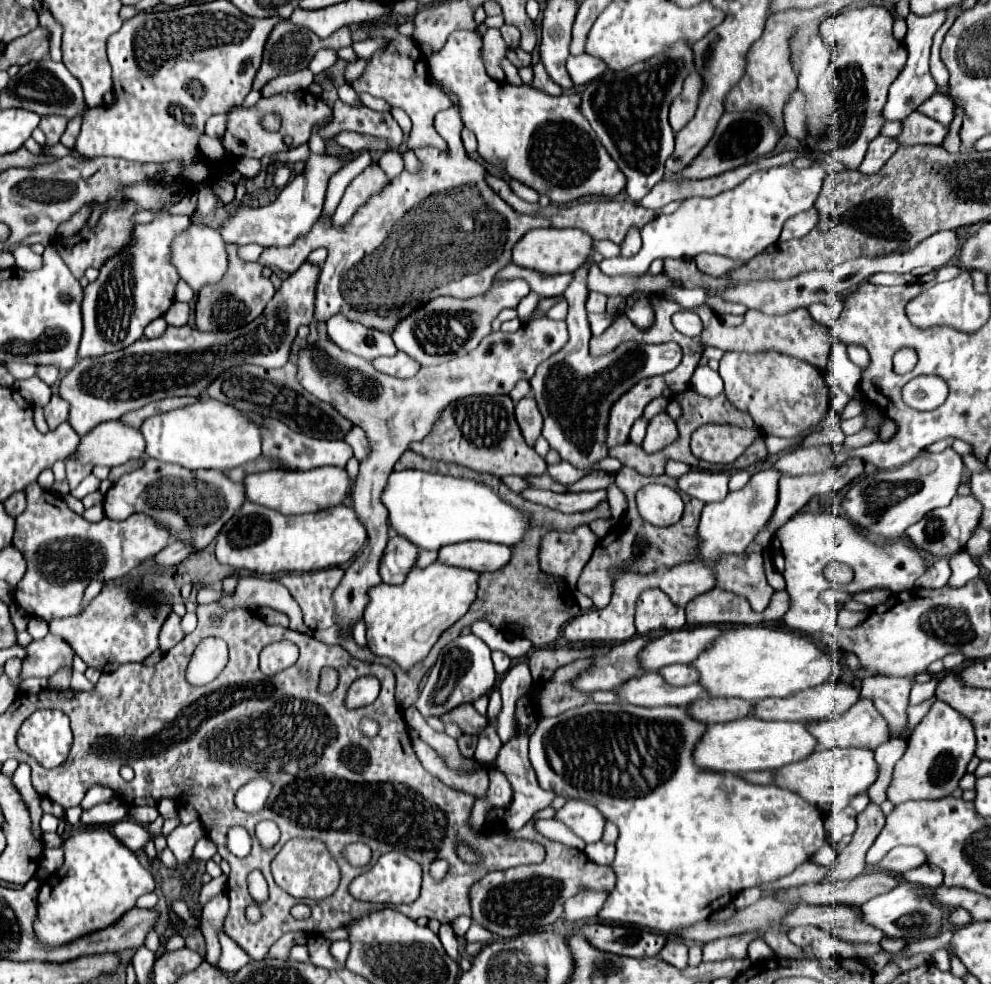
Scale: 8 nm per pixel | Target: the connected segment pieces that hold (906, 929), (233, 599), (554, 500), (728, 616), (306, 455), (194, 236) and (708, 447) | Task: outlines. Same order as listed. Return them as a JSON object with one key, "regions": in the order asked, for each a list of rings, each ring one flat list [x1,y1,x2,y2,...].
{"regions":[[[900,883,896,889,876,895,870,901,862,903,856,909,864,923,880,929,890,939,918,939,918,937,932,937,940,931,946,911,932,899,930,891,920,889,918,885]],[[240,577,234,593,230,597,222,597,220,605,224,611,242,607,242,609,258,609,258,607,270,607,276,611,282,611,292,621,292,631,314,635,302,621,302,611,298,603,292,599,288,589,284,585,278,585,276,579,262,579,262,577]],[[524,489,520,493,526,501,540,503,544,507,562,511,562,513,578,513,578,511,588,511,596,507,602,499,606,499,606,491,590,491,590,493,552,493,552,491,542,491,542,489]],[[720,589,706,591,686,605,688,625,708,625,708,623,738,623,752,625,760,623,762,617,754,613,744,597,726,593]],[[264,417,264,423,258,425,262,431,262,457,270,457,274,461,278,461,282,467,286,469,294,469,294,471,308,471,308,469,316,469,322,465,336,465,336,467,346,467,348,459,354,457,350,445,346,441,328,441,328,439,312,439,306,437,304,433,296,433,292,431,288,425,284,425,278,419,272,417]],[[192,221,188,229,178,233,178,237,170,245,170,265,176,267,178,275,194,289,202,289,202,285,208,285,212,281,218,281,226,273,226,249,220,233,212,229,206,223]],[[708,423,698,427,690,441,693,455,708,463,734,463,756,439,764,439,760,427,736,427,728,423]]]}

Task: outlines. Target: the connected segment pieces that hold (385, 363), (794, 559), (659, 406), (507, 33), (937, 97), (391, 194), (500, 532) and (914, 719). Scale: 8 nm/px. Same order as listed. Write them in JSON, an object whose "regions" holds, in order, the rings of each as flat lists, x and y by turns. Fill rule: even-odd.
{"regions":[[[402,351,396,353,394,357,374,359,372,365,380,373,386,373,386,375,392,375,392,377,400,377,400,379,414,377,418,373,418,369,420,369,420,365,412,357,406,357,406,353,402,353]],[[796,513,778,529,778,533,774,533,770,543,774,549,772,561,778,573,784,575,786,591,792,599,792,607,784,615,788,627,808,635,822,631,824,623,818,619,826,616,826,610,816,610,816,599,830,587,842,589,850,595,874,587,888,587,890,591,900,593,902,589,912,589,914,581,924,573,926,567,916,547,904,541,888,541,882,545,874,545,870,541,852,541,856,535,858,531,854,523,836,513],[832,561,848,563,854,569,854,579,848,585,836,585,824,577,824,569]],[[658,397,658,399,654,399,654,401,644,409,644,415,642,415,642,417,644,417,646,421,650,421,654,415,658,415,660,411,664,411,666,405,668,405,668,401,666,401,664,397]],[[504,24,500,28,500,32,509,48,515,49,519,47,521,34,516,27]],[[934,93,930,95,920,107,918,107,920,113,924,113,926,117,930,119,936,119,938,123,942,125,950,125,952,117,954,117,954,103,950,101,950,97,946,95,940,95,940,93]],[[430,79,430,81,443,90,452,101,452,105,440,111,434,119,436,131,446,139,450,153,442,153,432,147,418,149,416,157,420,161,420,171,408,173,404,169,382,191,374,193,354,213,354,217,346,225,336,227,330,219,320,217,320,221,314,223,310,233,298,237,289,247,264,248,258,259,262,267,268,265,284,273,290,273,290,271,296,271,306,261,310,251,318,247,328,249,328,259,324,263,323,275,319,276,319,283,316,287,314,319,320,323,326,323,332,315,340,313,350,321,362,323,364,327,392,333,402,319,406,319,418,307,426,305,430,299,436,299,442,295,468,299,468,297,482,295,484,291,488,291,494,275,504,265,510,263,510,253,512,253,512,247,518,243,518,239,530,229,550,227,550,223,546,223,546,219,542,217,524,217,516,213,506,201,502,201,492,191,492,187,486,183,486,169,478,161,470,159,464,151,464,145,460,139,460,131,464,125,462,125,462,117,458,109,458,97,444,88,436,79],[468,189,472,189,476,197,470,197]],[[420,469,392,471,380,501,388,509,390,527,418,549,428,551,472,539,514,545,524,537,524,529,530,521,530,515,502,501,488,485]],[[932,697,932,699,926,699,924,703,920,703,920,705,912,705,912,707,908,707,908,725,910,725,910,729,914,729,916,725,918,725,918,721,928,713,928,709,930,709,930,705,936,701,936,697]]]}

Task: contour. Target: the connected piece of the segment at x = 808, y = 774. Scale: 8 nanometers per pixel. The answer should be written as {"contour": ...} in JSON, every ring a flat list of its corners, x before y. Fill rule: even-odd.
{"contour":[[830,749,814,751,806,761,796,761,794,765,784,765,774,771,774,785,798,793,810,805,816,805,821,811,842,811,848,801,860,793,866,793,868,787,876,781,878,765,870,749]]}

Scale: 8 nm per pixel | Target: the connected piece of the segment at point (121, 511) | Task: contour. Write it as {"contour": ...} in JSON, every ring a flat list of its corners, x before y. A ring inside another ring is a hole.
{"contour":[[146,459,142,469,122,475,120,481,108,489,108,493,104,497,104,513,108,519,116,519,116,521,128,519,134,513,144,513,150,519,154,519,158,525,162,525,164,529,170,529,170,535,174,539,192,545,194,553,200,553,200,551,204,551,204,547,208,547,216,539,222,525,240,509,242,503,244,503,242,483,230,481,222,471,212,471,212,469,188,471,188,469,174,465,174,463,160,463,160,461],[208,487,212,489,212,503,204,503,204,497,210,497,208,493,204,495,204,489,208,489]]}

